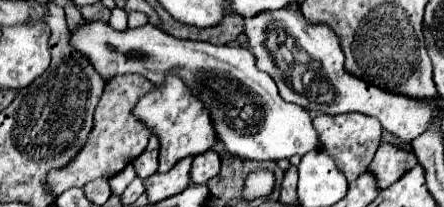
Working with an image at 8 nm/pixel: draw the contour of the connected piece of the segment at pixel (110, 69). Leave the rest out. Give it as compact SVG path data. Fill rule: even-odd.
M83 20L83 24L71 28L69 46L83 54L105 82L117 74L135 72L153 84L163 84L167 74L175 70L183 84L205 104L217 138L239 158L281 160L293 154L303 156L319 146L309 112L279 96L275 82L255 66L255 56L247 48L181 40L153 24L115 30L103 20Z

